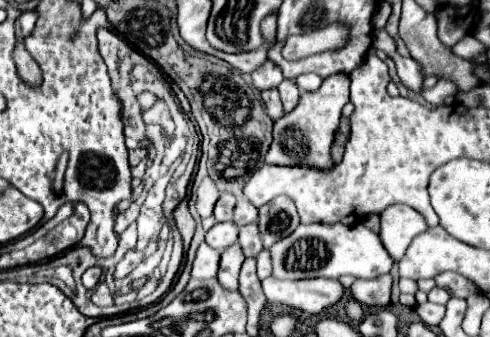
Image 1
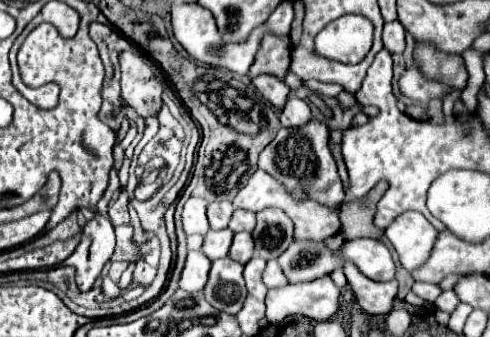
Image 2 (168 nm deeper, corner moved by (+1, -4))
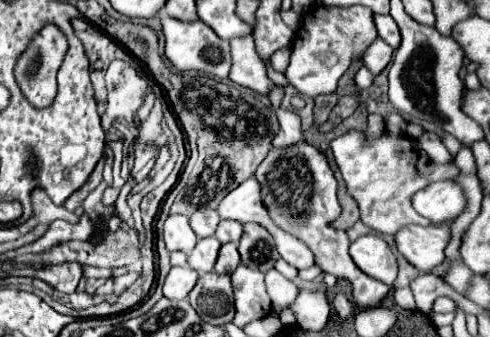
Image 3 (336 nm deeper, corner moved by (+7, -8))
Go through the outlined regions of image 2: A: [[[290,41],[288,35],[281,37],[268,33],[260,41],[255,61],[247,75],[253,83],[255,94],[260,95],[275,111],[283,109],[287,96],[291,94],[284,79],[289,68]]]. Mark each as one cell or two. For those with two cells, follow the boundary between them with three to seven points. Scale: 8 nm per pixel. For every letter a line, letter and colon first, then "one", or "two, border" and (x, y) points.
A: two, border (251, 80), (256, 75), (269, 74), (283, 81)

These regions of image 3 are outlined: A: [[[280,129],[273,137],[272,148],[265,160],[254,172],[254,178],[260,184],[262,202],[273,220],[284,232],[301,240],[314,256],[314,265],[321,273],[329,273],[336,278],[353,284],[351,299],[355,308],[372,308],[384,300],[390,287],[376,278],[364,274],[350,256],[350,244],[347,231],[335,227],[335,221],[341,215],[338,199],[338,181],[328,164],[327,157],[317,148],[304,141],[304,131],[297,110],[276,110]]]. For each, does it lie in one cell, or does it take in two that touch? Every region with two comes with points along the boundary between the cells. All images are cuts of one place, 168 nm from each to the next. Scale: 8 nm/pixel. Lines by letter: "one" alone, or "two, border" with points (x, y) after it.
A: two, border (303, 141), (298, 141), (287, 147), (272, 147)

